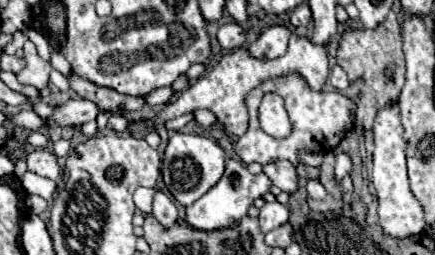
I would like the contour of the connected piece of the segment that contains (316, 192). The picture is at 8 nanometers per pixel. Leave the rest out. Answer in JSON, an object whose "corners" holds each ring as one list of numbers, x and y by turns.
{"corners":[[308,180,306,189,308,196,315,200,321,200,327,194,325,188,319,180]]}

